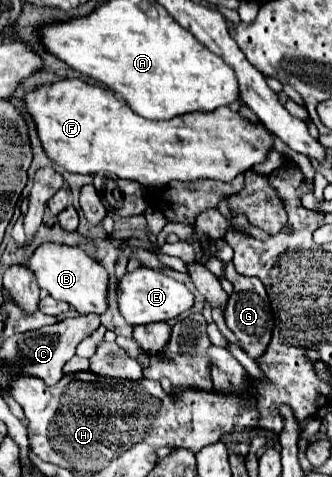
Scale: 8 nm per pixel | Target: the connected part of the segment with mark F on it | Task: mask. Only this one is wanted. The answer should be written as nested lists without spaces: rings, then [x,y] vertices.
[[[79,78],[41,86],[27,94],[23,102],[37,124],[47,156],[77,174],[105,170],[143,186],[163,186],[171,180],[193,182],[201,178],[231,182],[237,174],[265,162],[273,150],[273,134],[261,122],[251,124],[227,106],[213,114],[185,114],[185,120],[181,116],[153,122],[137,116],[111,90],[85,84]]]

